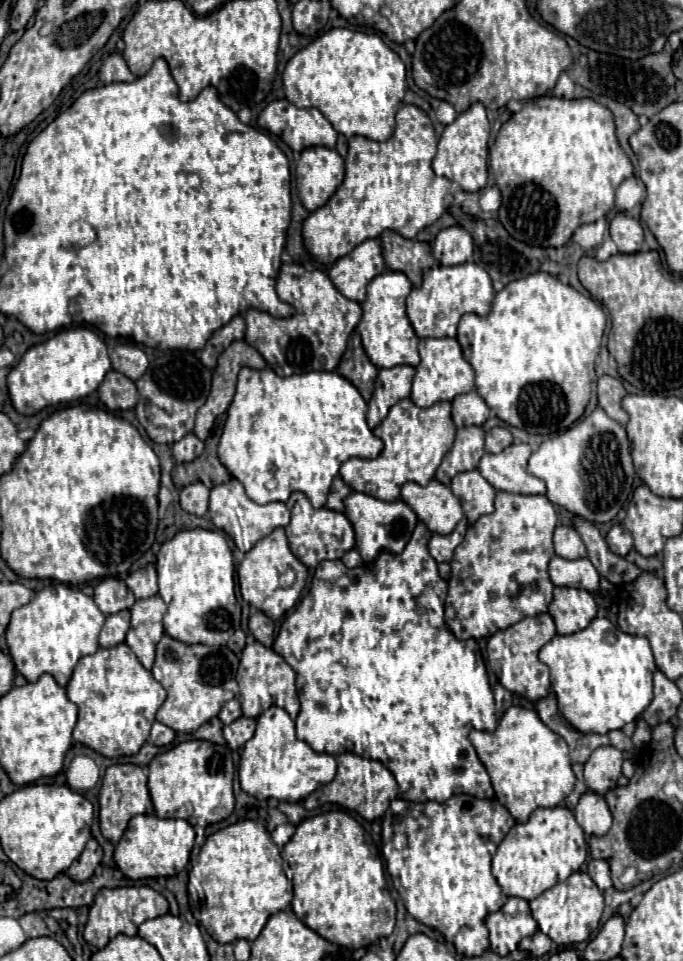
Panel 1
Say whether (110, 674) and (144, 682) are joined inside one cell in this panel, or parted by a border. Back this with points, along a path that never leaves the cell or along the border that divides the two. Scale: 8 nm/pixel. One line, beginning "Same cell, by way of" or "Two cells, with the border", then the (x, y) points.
Same cell, by way of (128, 684)

